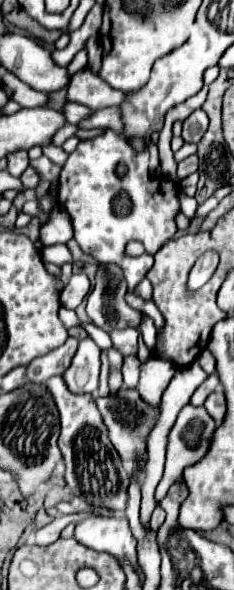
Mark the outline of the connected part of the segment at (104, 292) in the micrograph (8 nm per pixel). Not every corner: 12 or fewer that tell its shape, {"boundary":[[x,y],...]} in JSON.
{"boundary":[[100,265],[86,313],[104,331],[124,329],[142,315],[126,305],[126,281]]}

